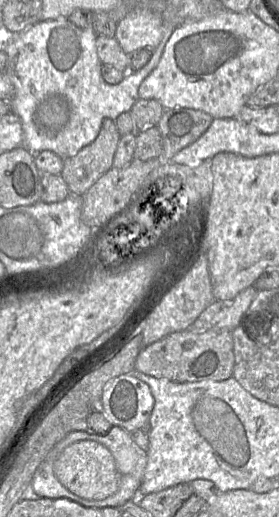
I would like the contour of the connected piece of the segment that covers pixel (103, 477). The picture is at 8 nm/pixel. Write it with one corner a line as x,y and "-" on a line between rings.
96,441
73,442
62,449
53,470
59,482
71,493
87,500
103,500
115,494
122,476
110,450

